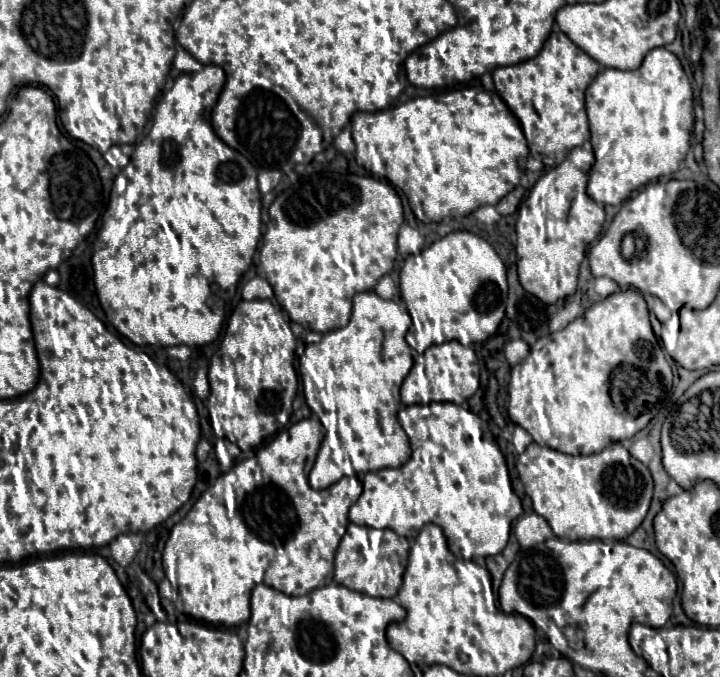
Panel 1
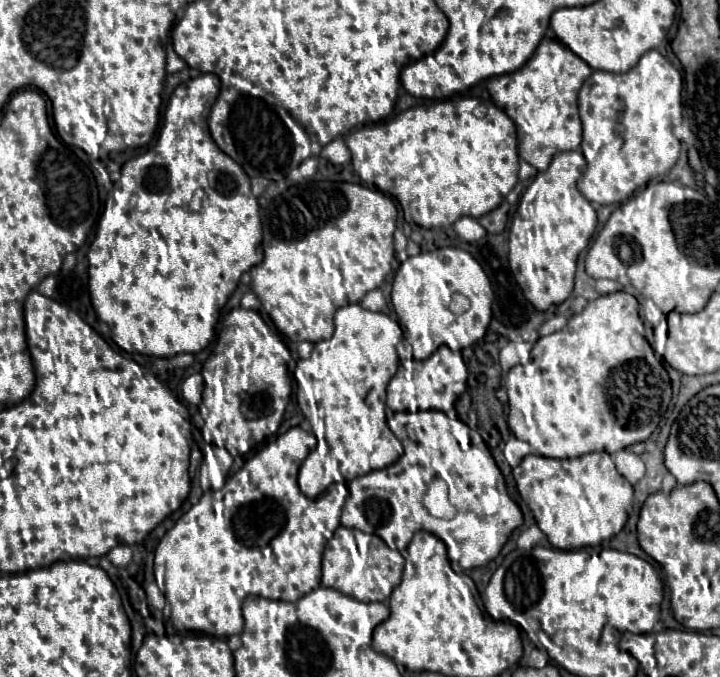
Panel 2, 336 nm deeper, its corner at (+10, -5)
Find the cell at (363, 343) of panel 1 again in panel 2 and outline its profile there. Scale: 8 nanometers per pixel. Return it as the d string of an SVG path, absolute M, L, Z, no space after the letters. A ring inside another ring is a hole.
M358 303L340 307L334 315L334 325L336 331L332 339L316 343L310 359L300 359L294 370L294 378L298 385L297 407L310 421L312 433L317 439L316 449L304 459L298 475L298 485L306 497L318 497L326 491L328 485L345 482L345 479L352 481L354 477L366 475L372 469L390 465L402 455L402 443L388 429L385 405L388 381L398 369L396 345L402 339L400 325L384 313L372 313Z

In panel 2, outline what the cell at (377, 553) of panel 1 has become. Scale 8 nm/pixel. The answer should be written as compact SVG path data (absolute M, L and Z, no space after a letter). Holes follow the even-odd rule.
M340 525L324 549L321 584L358 601L386 601L392 589L400 583L402 569L404 557L390 549L378 535Z

